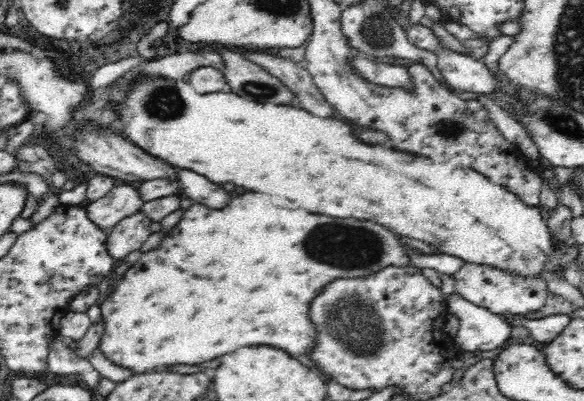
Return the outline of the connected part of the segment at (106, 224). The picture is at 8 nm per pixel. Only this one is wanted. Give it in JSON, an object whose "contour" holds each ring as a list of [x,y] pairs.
{"contour":[[[125,182],[112,188],[104,198],[91,202],[86,211],[96,225],[105,229],[115,227],[124,217],[142,211],[144,203],[140,189]]]}

